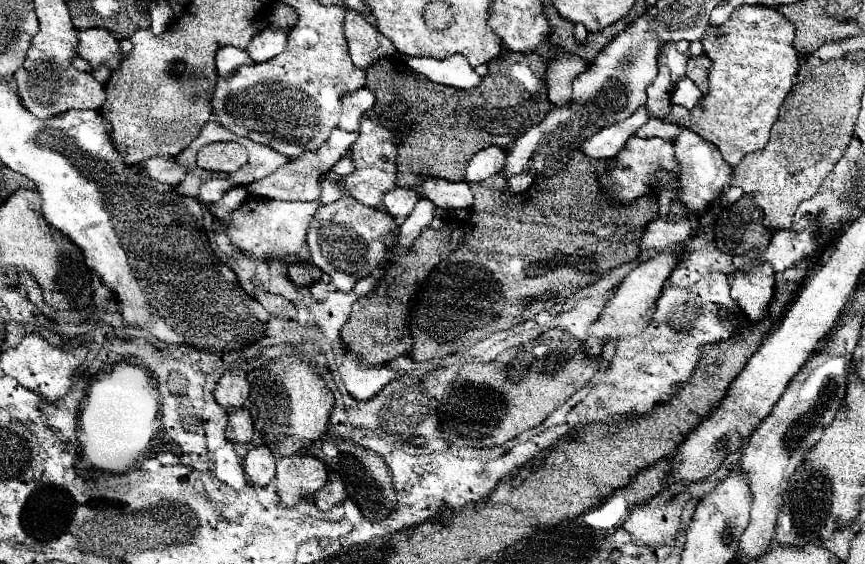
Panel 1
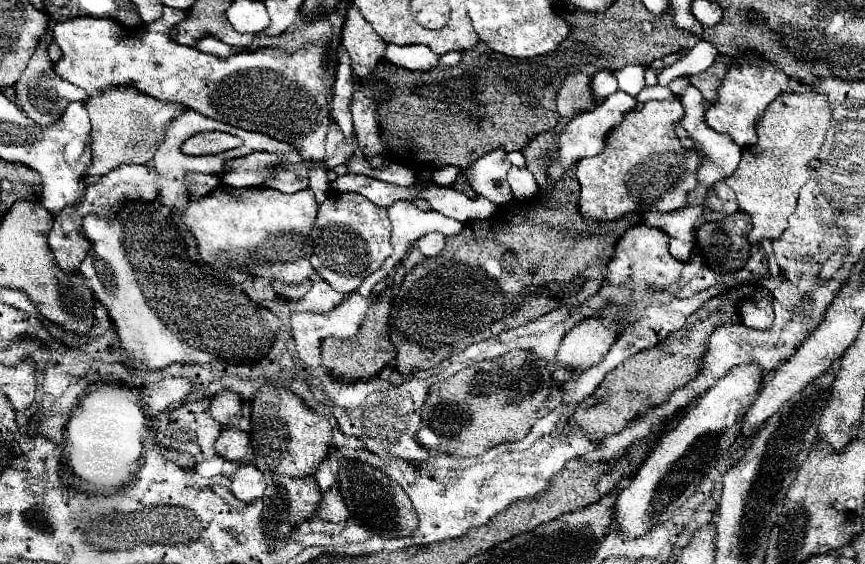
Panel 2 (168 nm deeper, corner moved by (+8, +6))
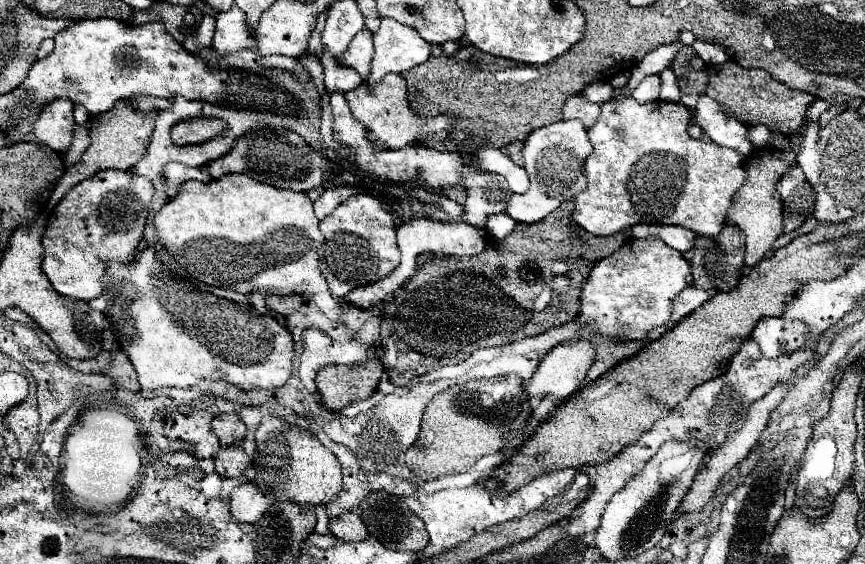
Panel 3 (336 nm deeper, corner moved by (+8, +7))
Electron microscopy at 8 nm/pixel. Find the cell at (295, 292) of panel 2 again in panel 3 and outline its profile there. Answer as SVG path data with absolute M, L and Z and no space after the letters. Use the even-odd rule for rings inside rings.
M267 296L267 308L279 316L289 316L301 306L301 296Z

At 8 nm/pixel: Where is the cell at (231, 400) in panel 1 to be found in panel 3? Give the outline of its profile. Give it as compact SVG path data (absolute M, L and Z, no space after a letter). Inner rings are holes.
M221 414L213 418L211 428L221 446L241 446L247 436L247 426L237 414Z

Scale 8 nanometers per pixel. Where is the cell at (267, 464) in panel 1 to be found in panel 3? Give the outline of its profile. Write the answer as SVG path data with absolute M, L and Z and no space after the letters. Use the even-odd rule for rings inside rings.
M253 482L239 484L231 492L231 518L241 524L257 524L267 512L267 500Z

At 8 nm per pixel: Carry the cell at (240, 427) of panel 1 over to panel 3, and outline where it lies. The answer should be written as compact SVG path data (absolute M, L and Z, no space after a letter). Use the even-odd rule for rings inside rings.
M241 446L221 448L215 458L215 472L223 478L239 478L251 464L251 458L245 454Z

